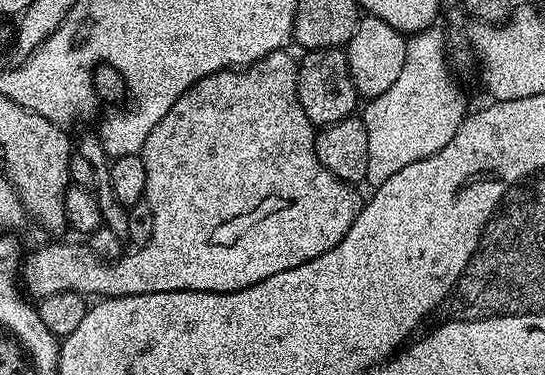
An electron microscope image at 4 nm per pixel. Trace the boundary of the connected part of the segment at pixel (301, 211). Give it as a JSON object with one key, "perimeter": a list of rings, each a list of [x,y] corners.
{"perimeter":[[[278,49],[255,61],[252,65],[237,69],[222,69],[210,73],[191,84],[188,89],[169,107],[169,115],[149,131],[149,139],[145,139],[141,154],[145,163],[145,200],[153,207],[153,235],[149,243],[138,246],[134,251],[124,252],[116,261],[102,261],[86,243],[79,245],[75,241],[59,241],[56,245],[47,245],[36,253],[26,254],[21,265],[21,285],[32,298],[42,299],[49,295],[57,295],[61,291],[81,293],[91,299],[106,299],[109,297],[128,297],[138,293],[164,293],[165,291],[209,291],[210,293],[232,293],[245,287],[253,287],[269,275],[277,275],[277,271],[285,271],[289,267],[297,267],[309,259],[317,259],[317,255],[325,255],[353,227],[361,208],[361,196],[354,184],[337,179],[333,171],[329,171],[317,159],[315,150],[316,126],[305,115],[297,95],[296,58],[290,57],[287,51]]]}

